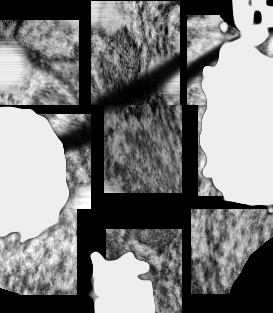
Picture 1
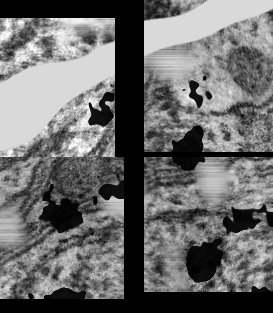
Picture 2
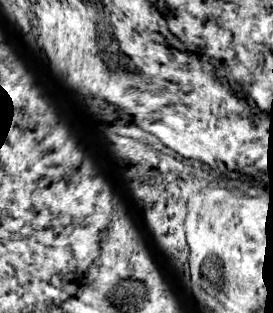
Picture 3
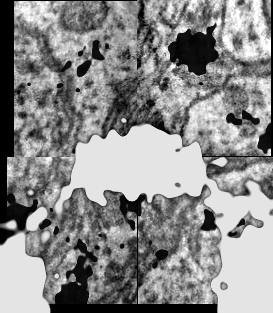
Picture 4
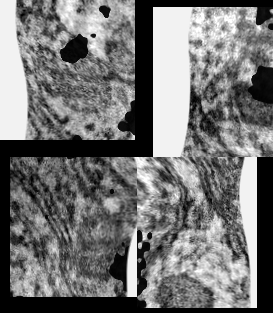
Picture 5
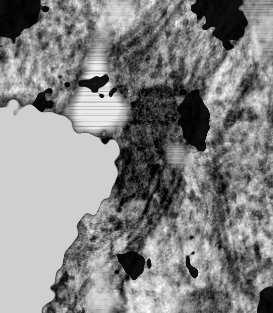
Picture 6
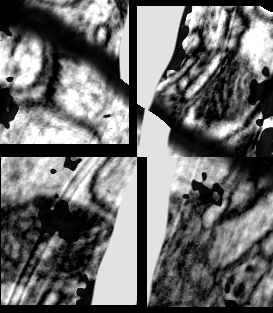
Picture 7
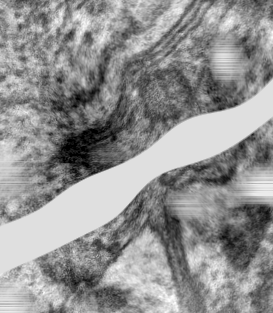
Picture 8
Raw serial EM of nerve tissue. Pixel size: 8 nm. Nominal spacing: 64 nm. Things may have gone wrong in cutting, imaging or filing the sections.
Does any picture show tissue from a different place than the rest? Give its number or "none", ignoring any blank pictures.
7

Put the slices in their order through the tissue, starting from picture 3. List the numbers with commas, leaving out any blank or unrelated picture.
3, 2, 8, 5, 1, 4, 6

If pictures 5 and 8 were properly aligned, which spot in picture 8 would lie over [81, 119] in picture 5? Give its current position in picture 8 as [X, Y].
[39, 265]

